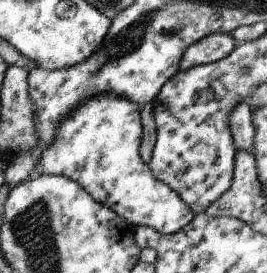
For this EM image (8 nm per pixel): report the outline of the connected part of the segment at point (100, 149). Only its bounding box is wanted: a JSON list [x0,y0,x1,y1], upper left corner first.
[28,93,194,235]

